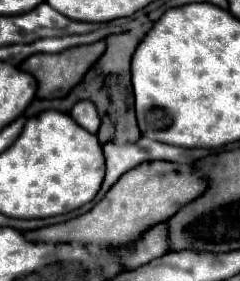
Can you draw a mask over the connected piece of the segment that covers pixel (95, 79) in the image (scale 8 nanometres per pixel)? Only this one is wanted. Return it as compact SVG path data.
M137 27L129 33L121 35L111 35L105 39L107 51L105 55L87 71L83 83L75 87L67 97L55 99L55 101L43 101L43 99L33 99L31 105L25 109L25 117L33 117L37 113L43 113L47 109L57 109L61 113L69 113L71 107L77 101L91 101L101 117L101 127L97 131L97 139L101 145L105 143L135 143L135 139L141 137L137 121L135 121L135 107L133 107L133 89L131 89L131 77L129 77L129 61L133 57L133 51L137 49L137 43L145 37L147 29Z

